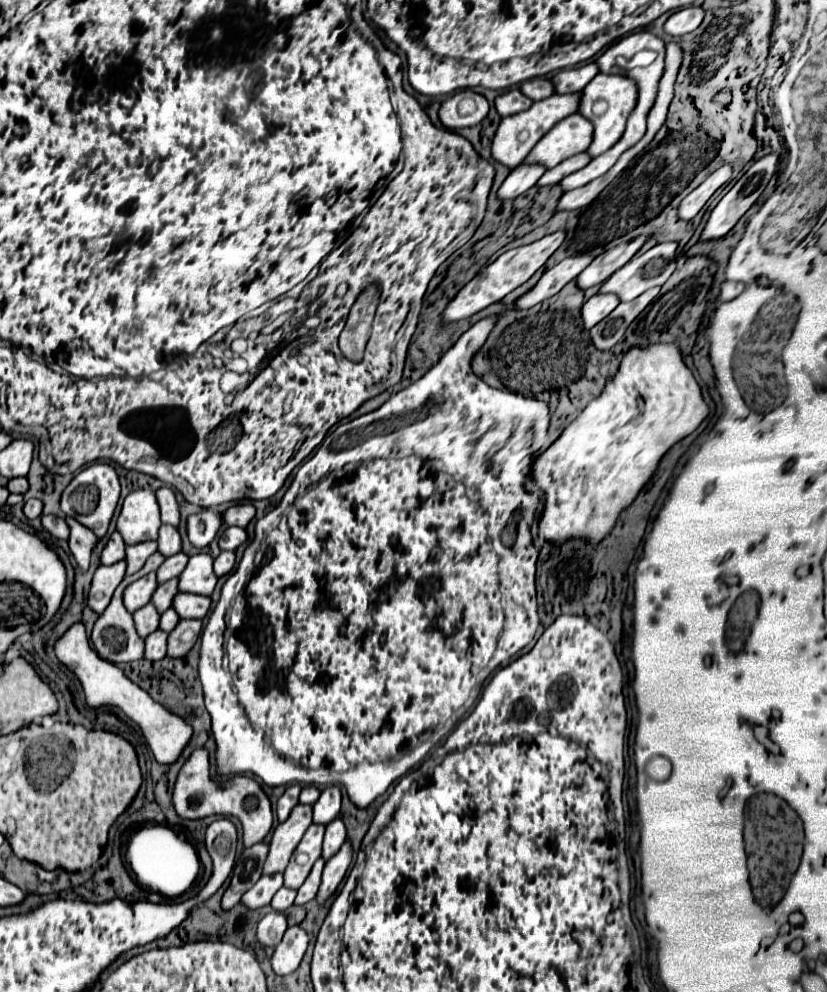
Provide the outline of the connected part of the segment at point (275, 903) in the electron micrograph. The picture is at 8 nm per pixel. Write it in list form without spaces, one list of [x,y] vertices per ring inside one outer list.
[[[280,888],[278,892],[276,892],[276,896],[272,898],[272,908],[274,910],[278,910],[278,912],[284,912],[286,908],[290,908],[292,904],[294,904],[294,898],[296,898],[296,892],[298,890],[292,890],[292,888]]]

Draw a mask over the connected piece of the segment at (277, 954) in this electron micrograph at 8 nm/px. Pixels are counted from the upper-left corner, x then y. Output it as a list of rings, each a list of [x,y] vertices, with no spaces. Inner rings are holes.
[[[290,926],[272,954],[272,968],[278,976],[292,974],[308,948],[308,934],[302,926]]]

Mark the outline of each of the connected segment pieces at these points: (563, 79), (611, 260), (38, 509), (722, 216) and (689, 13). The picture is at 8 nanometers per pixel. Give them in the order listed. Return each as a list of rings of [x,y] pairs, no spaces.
[[[590,62],[576,68],[566,68],[556,72],[552,78],[552,84],[556,88],[556,94],[568,94],[568,92],[580,92],[586,88],[586,84],[598,74],[598,64]]]
[[[638,236],[626,244],[618,244],[612,250],[606,250],[602,256],[598,256],[578,278],[578,288],[586,290],[590,286],[602,284],[604,280],[608,280],[618,268],[622,268],[646,242],[650,240],[650,236]]]
[[[34,498],[34,500],[28,500],[28,502],[24,504],[24,514],[26,514],[30,520],[32,520],[32,518],[38,518],[38,516],[42,514],[42,506],[44,506],[42,500],[36,500],[36,498]]]
[[[770,152],[758,158],[744,176],[730,188],[730,192],[718,202],[712,210],[708,224],[702,232],[702,240],[714,240],[726,236],[734,224],[742,218],[742,214],[758,200],[762,190],[766,188],[768,180],[776,172],[776,154]]]
[[[688,6],[688,8],[682,8],[682,10],[674,12],[666,20],[664,32],[668,32],[670,36],[684,36],[684,34],[696,30],[702,20],[704,20],[702,6]]]

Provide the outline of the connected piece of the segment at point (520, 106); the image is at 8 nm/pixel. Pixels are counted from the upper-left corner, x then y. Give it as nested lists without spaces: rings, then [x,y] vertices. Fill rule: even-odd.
[[[510,88],[508,92],[496,96],[494,106],[496,106],[496,110],[498,110],[500,116],[512,116],[516,112],[528,110],[532,106],[532,100],[526,98],[518,88]]]

